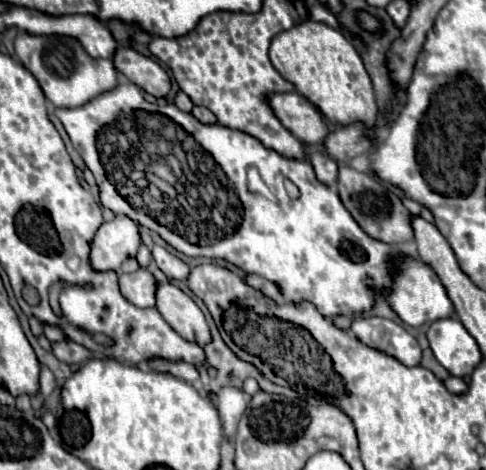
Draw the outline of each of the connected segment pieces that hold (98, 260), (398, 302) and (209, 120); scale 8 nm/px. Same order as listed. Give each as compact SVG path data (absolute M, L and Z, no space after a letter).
M114 216L98 228L92 242L90 262L96 270L118 270L124 260L138 254L140 244L140 224L128 216Z
M406 256L398 262L398 272L396 272L392 294L388 296L388 302L396 310L396 314L402 318L402 322L406 322L408 326L424 326L426 322L432 324L434 320L450 318L456 314L454 304L450 302L446 288L442 286L436 272L428 264L412 256Z
M194 106L192 116L194 116L198 122L202 122L202 124L216 124L216 116L214 116L208 108L204 108L204 106Z

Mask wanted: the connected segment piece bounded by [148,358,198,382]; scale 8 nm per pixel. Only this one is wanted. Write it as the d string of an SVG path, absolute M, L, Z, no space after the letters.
M150 358L148 364L154 370L174 374L176 378L182 378L186 382L196 382L198 380L196 366L194 364L188 364L188 362L170 362L170 360L162 360L162 358Z

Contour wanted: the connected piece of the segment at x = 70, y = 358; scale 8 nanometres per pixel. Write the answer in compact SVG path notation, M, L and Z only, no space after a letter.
M64 340L64 342L52 342L52 354L66 362L66 364L80 364L84 360L88 360L92 356L92 352L72 340Z

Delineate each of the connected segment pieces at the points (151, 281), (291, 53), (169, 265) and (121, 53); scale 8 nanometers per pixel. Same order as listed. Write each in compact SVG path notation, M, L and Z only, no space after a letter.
M136 270L132 274L120 274L122 296L138 308L150 308L156 304L158 280L150 270Z
M302 22L274 36L270 60L280 76L292 82L296 90L304 94L314 106L318 106L330 122L346 126L360 120L368 126L368 132L374 134L378 106L374 100L372 82L360 54L342 32L330 28L324 22Z
M154 246L152 248L152 256L154 256L156 266L166 274L168 280L186 280L188 278L190 268L180 258L176 258L174 254L170 254L166 248Z
M120 46L114 56L114 66L120 74L124 74L130 82L140 86L144 92L164 98L170 92L170 78L164 68L160 68L158 62L154 62L148 56L138 54L130 46Z

